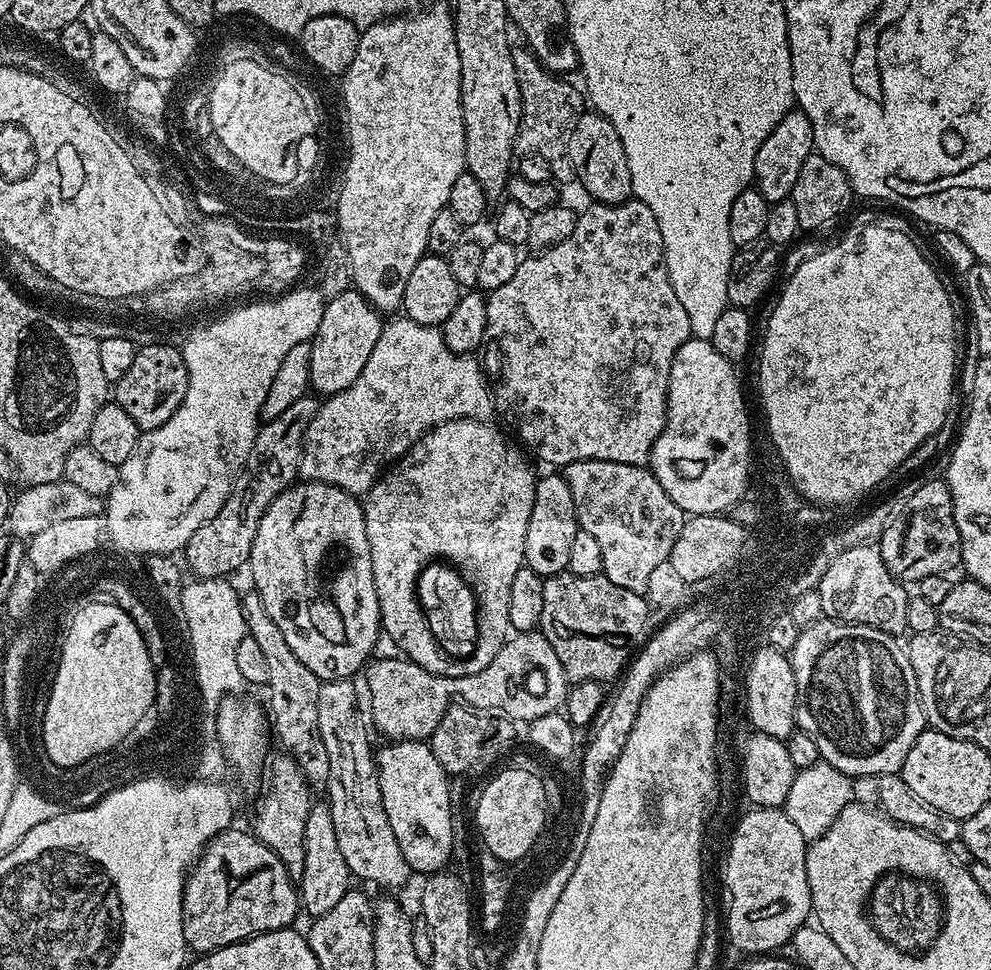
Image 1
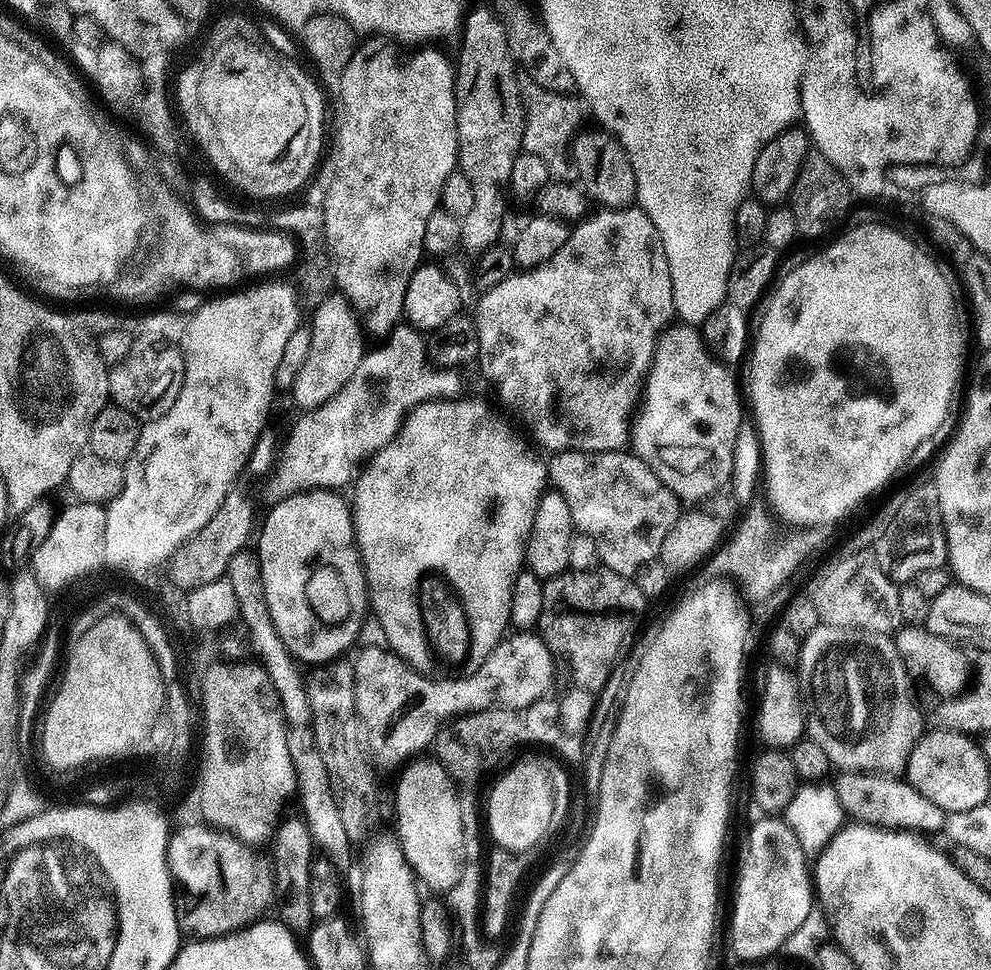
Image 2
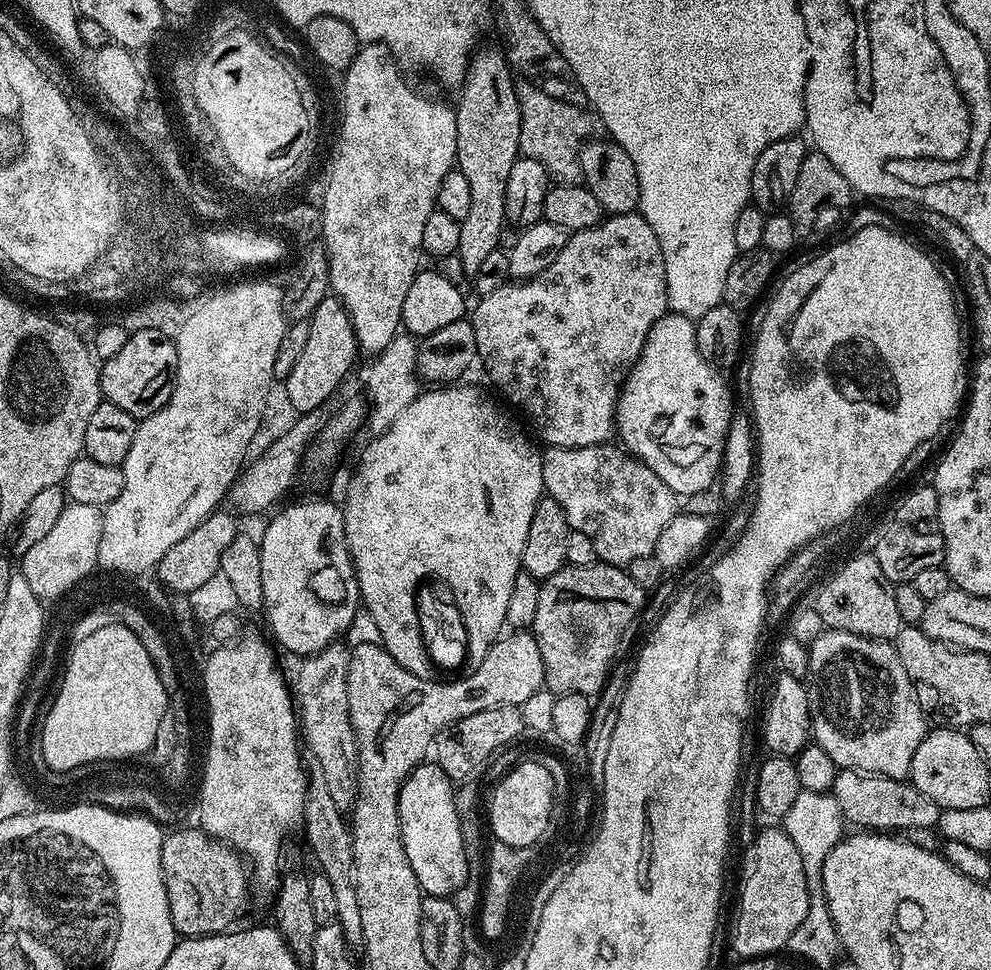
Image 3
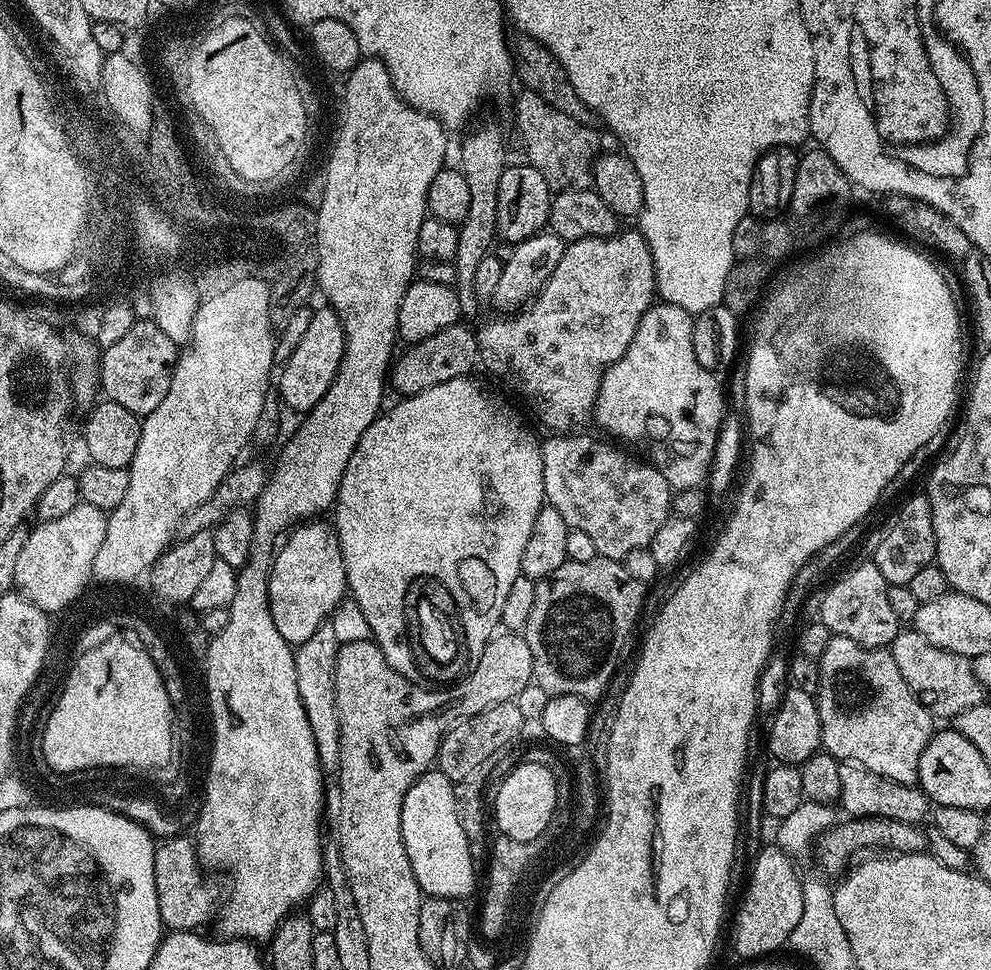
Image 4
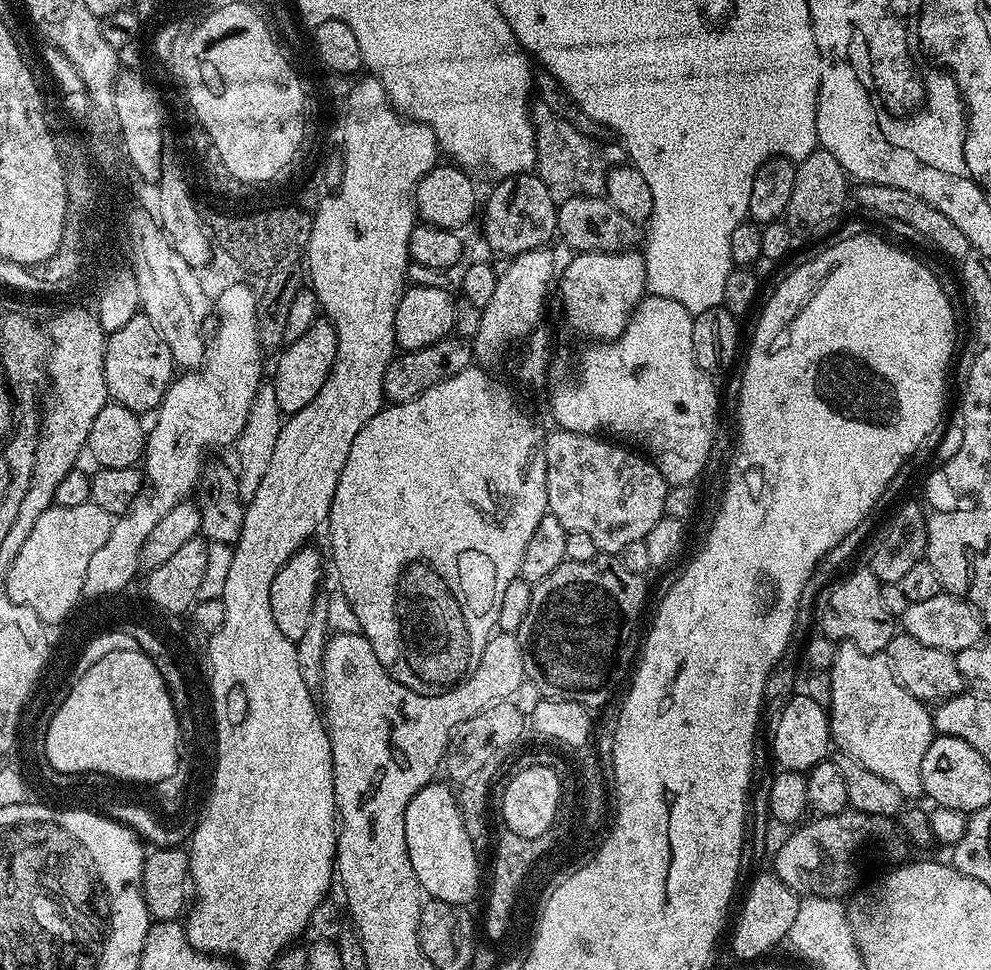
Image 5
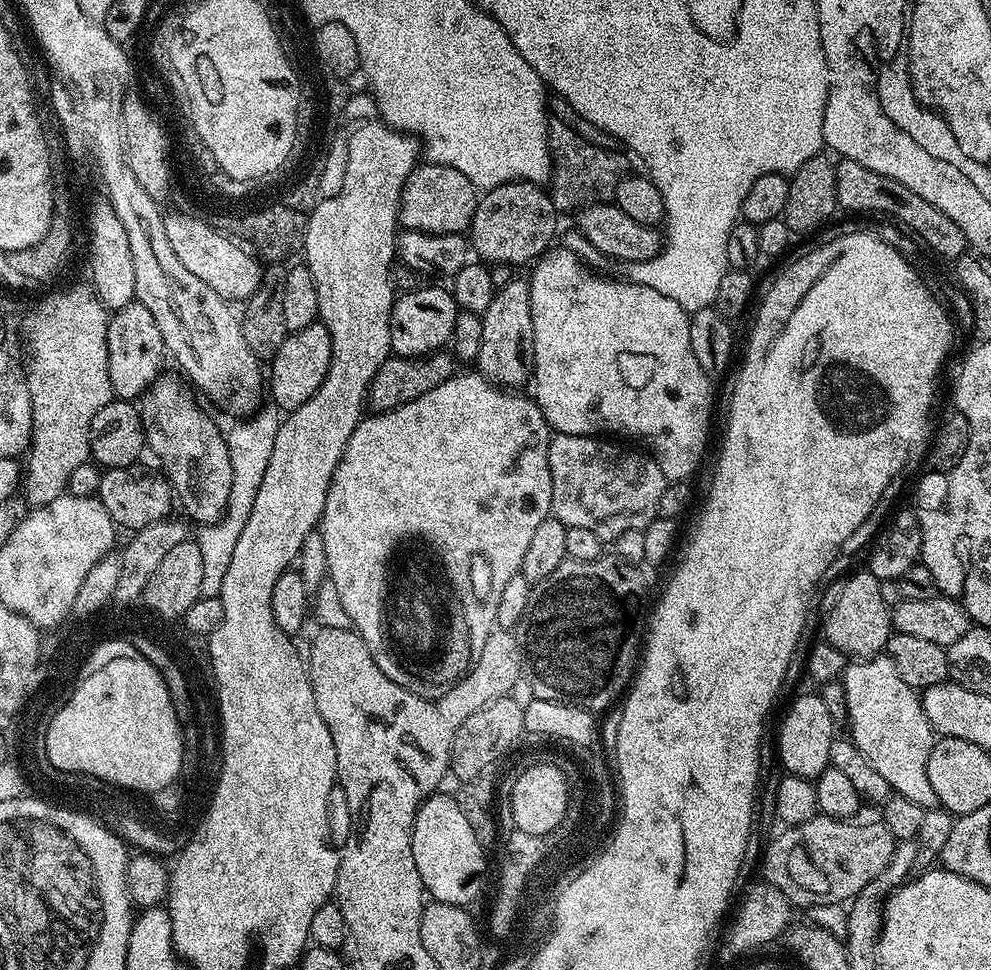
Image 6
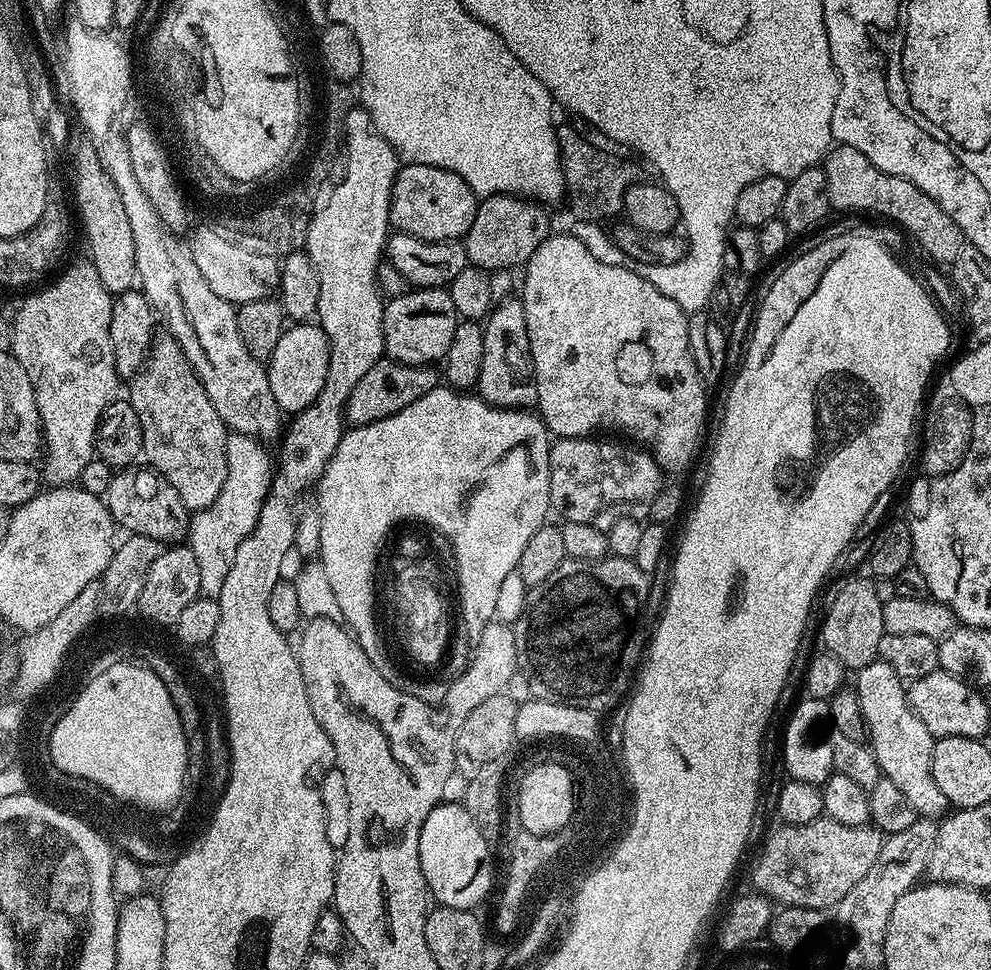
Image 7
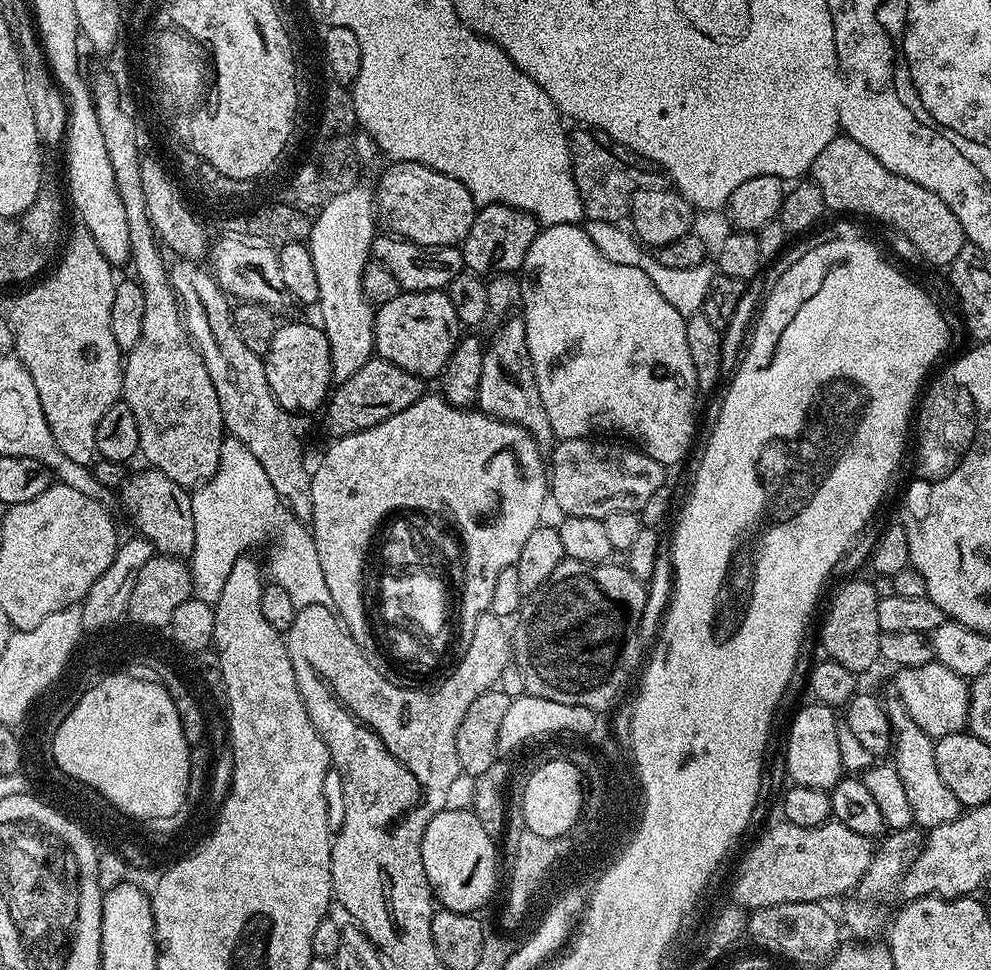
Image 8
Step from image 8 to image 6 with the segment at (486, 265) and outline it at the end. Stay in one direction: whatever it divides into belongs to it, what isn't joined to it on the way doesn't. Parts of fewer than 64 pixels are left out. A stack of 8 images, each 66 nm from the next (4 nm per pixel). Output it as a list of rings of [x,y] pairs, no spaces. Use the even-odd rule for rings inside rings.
[[[515,180],[497,188],[487,189],[477,199],[472,227],[470,248],[481,261],[489,265],[531,265],[553,247],[558,213],[551,195],[541,185],[525,180]]]

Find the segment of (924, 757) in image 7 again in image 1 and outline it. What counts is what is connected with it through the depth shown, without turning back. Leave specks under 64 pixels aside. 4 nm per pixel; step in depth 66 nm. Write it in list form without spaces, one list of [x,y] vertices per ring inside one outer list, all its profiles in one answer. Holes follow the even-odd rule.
[[[821,618],[809,628],[801,628],[790,659],[798,682],[796,726],[814,738],[821,761],[853,778],[897,775],[906,762],[906,754],[910,754],[910,746],[914,746],[926,728],[914,670],[908,661],[905,645],[897,637],[870,626]]]

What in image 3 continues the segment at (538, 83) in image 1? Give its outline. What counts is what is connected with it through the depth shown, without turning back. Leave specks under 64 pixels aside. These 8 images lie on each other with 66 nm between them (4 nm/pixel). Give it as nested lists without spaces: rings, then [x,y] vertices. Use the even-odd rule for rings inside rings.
[[[527,82],[517,83],[516,97],[520,103],[521,153],[527,159],[539,162],[553,181],[577,183],[581,179],[580,148],[593,135],[593,117],[588,117],[581,105],[550,98],[550,94],[542,94],[538,86]]]

